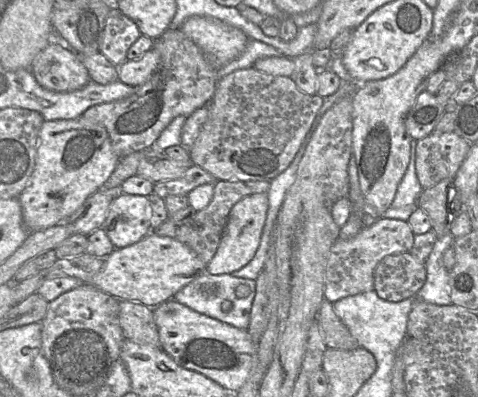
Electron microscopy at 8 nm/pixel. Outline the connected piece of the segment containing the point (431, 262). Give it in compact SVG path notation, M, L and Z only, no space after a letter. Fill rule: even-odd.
M450 231L436 239L433 250L425 261L426 280L416 294L417 299L439 306L452 304L449 271L444 266L443 255L452 247L454 239Z

